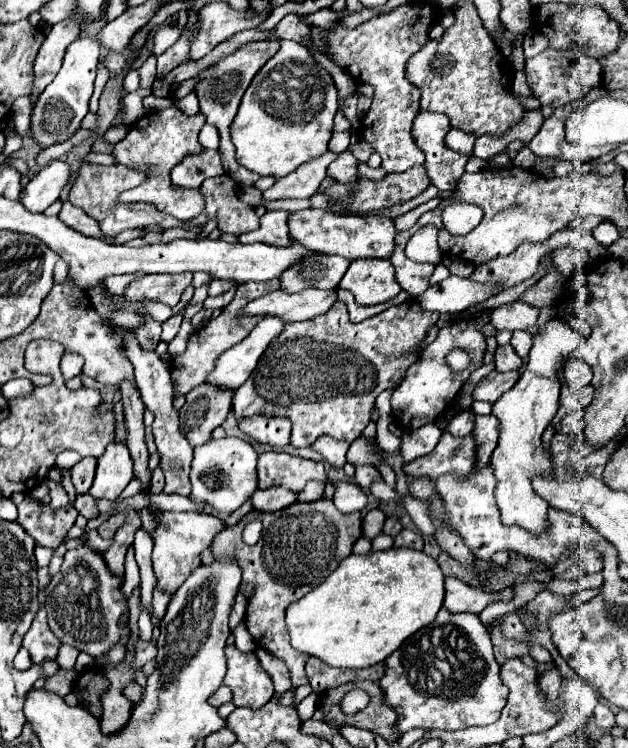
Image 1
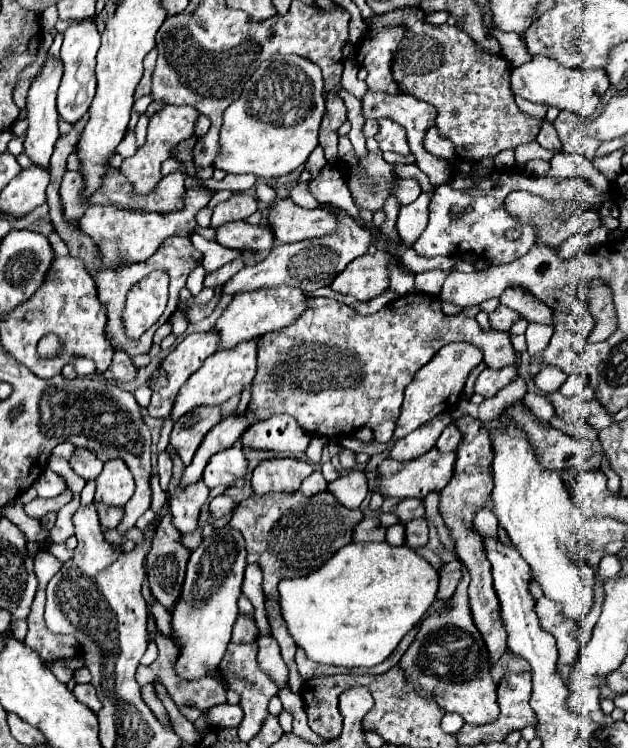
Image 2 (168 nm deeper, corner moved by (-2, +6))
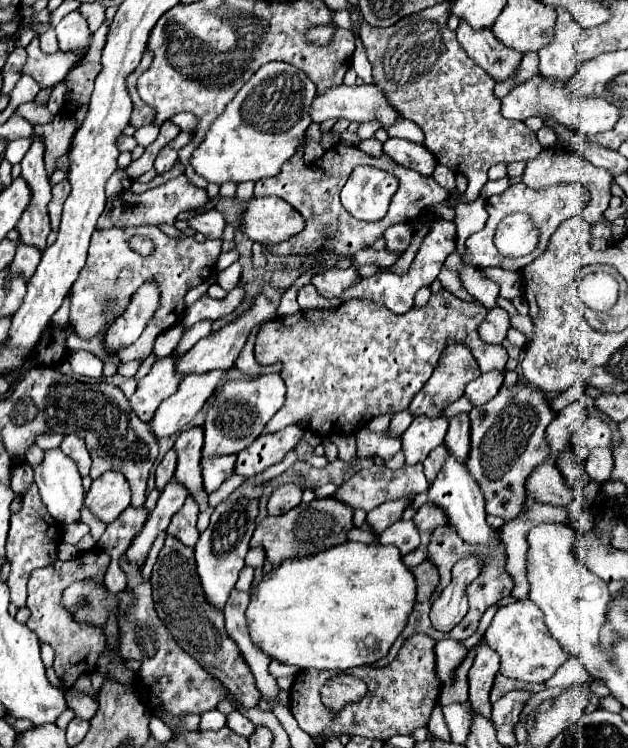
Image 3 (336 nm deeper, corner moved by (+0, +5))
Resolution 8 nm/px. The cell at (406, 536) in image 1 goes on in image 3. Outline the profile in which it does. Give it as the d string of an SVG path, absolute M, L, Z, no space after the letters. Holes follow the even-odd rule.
M425 503L417 515L415 515L415 525L419 531L433 531L441 525L447 525L447 519L443 519L443 513L437 511L437 507L431 507L431 503Z

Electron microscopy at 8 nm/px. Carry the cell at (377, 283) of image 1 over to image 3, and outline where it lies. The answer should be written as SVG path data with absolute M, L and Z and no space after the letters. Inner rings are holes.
M349 267L349 269L331 269L327 273L315 275L311 283L315 285L321 297L333 299L333 297L339 297L351 285L355 285L357 279L359 279L359 273L353 267Z

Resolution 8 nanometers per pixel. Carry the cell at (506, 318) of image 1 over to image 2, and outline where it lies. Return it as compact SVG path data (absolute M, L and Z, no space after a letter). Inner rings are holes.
M499 304L497 310L489 314L491 326L493 326L495 330L501 330L501 332L509 332L509 328L511 328L519 318L521 318L519 312L515 312L515 310L511 310L511 308L503 306L503 304Z

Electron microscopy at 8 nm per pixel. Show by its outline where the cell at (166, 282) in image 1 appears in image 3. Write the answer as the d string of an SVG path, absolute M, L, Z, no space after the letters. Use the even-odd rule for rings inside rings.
M125 227L125 229L97 229L91 235L87 265L83 267L79 279L73 285L73 297L71 297L71 313L69 321L77 333L79 339L87 341L105 331L111 325L111 319L119 317L127 303L131 301L131 295L147 281L159 283L161 303L155 311L153 319L147 323L141 337L123 351L107 351L109 355L115 355L121 359L121 363L135 361L135 359L147 359L151 355L153 343L157 335L167 331L169 327L177 325L185 315L185 293L197 285L201 285L211 271L215 269L217 257L221 253L219 239L207 239L205 243L197 243L195 239L183 239L177 241L173 237L167 237L159 227ZM133 235L147 235L155 243L155 251L149 257L141 257L133 253L127 245L127 239Z

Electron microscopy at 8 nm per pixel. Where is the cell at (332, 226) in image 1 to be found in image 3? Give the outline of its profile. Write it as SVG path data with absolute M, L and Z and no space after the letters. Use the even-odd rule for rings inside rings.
M253 197L241 215L239 229L263 245L281 243L303 229L303 217L279 197Z

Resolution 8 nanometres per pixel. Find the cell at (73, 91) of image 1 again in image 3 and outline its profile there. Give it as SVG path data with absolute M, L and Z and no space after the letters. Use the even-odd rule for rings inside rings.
M73 11L61 19L61 23L55 27L59 47L61 51L75 51L81 47L87 47L91 43L91 33L87 27L85 17L79 11Z

